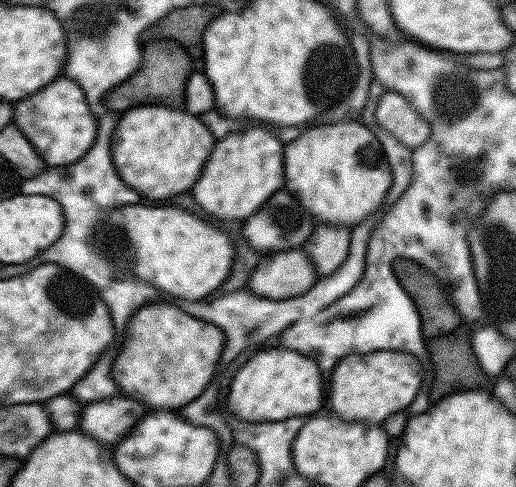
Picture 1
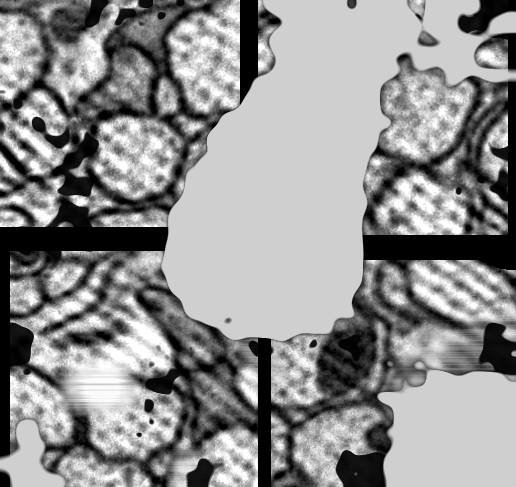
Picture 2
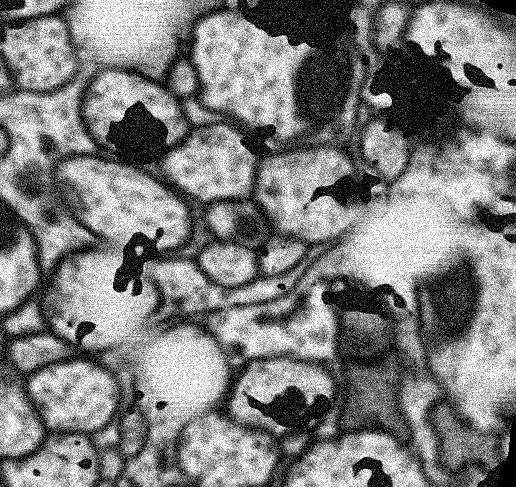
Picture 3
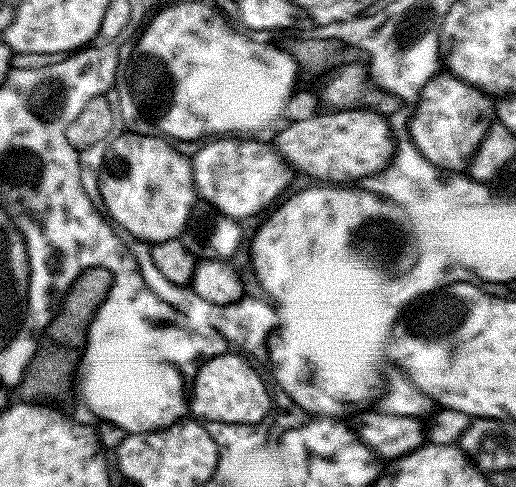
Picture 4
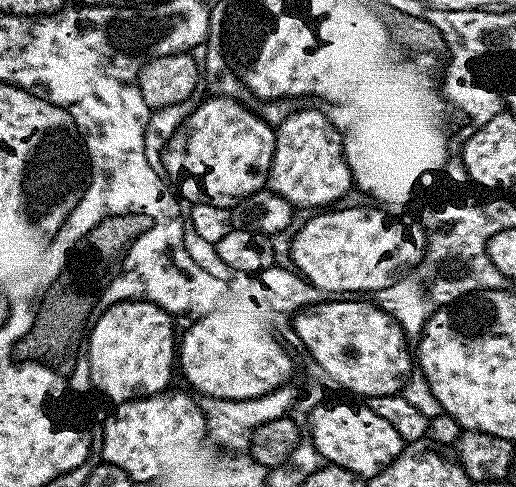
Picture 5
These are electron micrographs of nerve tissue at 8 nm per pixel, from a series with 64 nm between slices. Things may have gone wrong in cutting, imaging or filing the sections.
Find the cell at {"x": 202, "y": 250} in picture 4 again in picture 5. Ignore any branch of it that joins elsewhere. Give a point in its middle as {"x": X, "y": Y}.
{"x": 259, "y": 213}

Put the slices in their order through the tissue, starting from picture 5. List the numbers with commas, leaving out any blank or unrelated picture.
5, 3, 2, 1, 4

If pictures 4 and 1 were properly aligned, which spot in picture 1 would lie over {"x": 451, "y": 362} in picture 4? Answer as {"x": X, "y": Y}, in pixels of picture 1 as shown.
{"x": 61, "y": 345}

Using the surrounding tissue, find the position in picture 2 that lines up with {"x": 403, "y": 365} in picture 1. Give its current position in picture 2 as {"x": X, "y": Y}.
{"x": 159, "y": 401}

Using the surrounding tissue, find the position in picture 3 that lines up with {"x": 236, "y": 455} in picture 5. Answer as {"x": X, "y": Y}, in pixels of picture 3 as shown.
{"x": 151, "y": 450}

